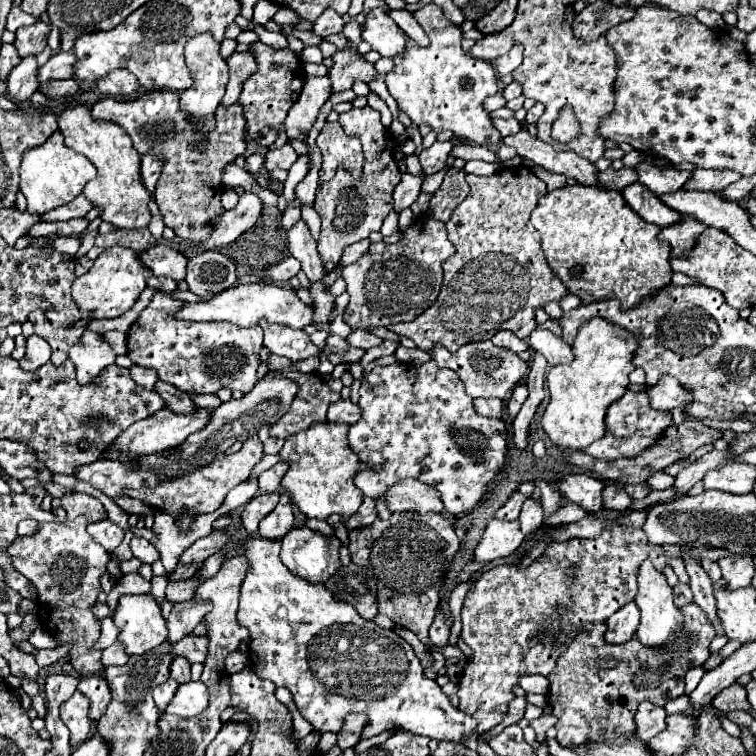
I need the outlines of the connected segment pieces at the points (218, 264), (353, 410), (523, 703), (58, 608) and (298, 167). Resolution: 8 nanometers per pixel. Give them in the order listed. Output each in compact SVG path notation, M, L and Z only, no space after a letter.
M206 250L188 262L186 284L198 296L218 294L236 282L236 266L220 252Z
M340 398L340 400L334 402L334 404L330 404L330 410L328 410L328 420L348 422L348 424L358 422L360 416L362 416L360 406L354 404L352 400L344 400L344 398Z
M515 697L509 704L508 712L503 721L496 727L492 728L490 732L487 732L481 736L482 741L489 742L494 736L497 736L511 724L518 723L523 717L528 702L526 697Z
M88 518L40 524L32 536L18 536L8 548L14 568L38 590L40 624L54 636L58 646L70 644L68 662L78 676L92 676L104 670L100 662L102 650L94 650L96 640L100 638L100 620L92 614L92 606L98 600L100 576L106 572L106 562L112 558L86 532L88 524Z
M306 154L301 155L288 171L288 178L283 189L283 194L287 203L292 201L297 184L306 176L308 172L308 162L308 156Z

